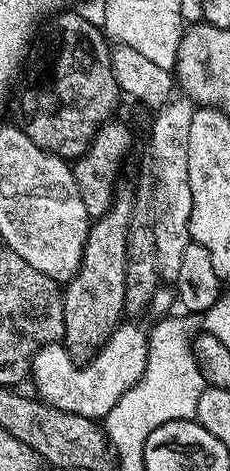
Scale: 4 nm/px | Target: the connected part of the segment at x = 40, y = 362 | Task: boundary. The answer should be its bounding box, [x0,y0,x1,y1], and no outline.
[29,321,148,419]

